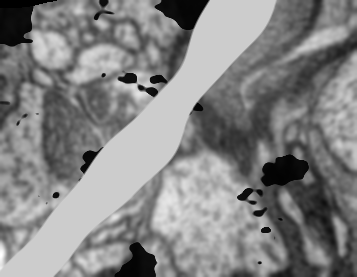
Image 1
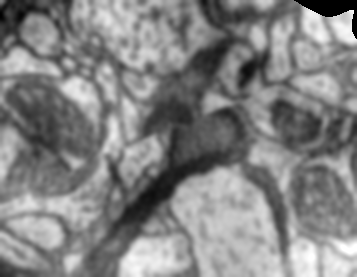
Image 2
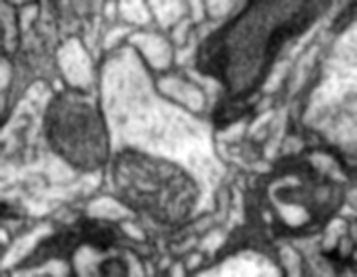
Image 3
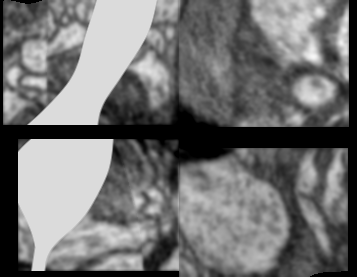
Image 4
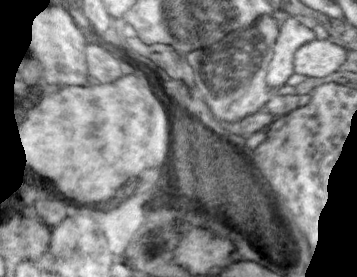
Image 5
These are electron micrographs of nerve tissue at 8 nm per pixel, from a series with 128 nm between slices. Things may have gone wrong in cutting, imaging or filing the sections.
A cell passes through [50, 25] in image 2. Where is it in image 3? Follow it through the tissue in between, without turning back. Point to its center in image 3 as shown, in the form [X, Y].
[73, 61]

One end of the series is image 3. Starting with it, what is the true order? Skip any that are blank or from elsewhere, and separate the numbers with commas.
3, 1, 4, 5, 2

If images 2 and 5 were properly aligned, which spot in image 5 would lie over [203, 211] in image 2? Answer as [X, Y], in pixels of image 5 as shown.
[112, 115]

